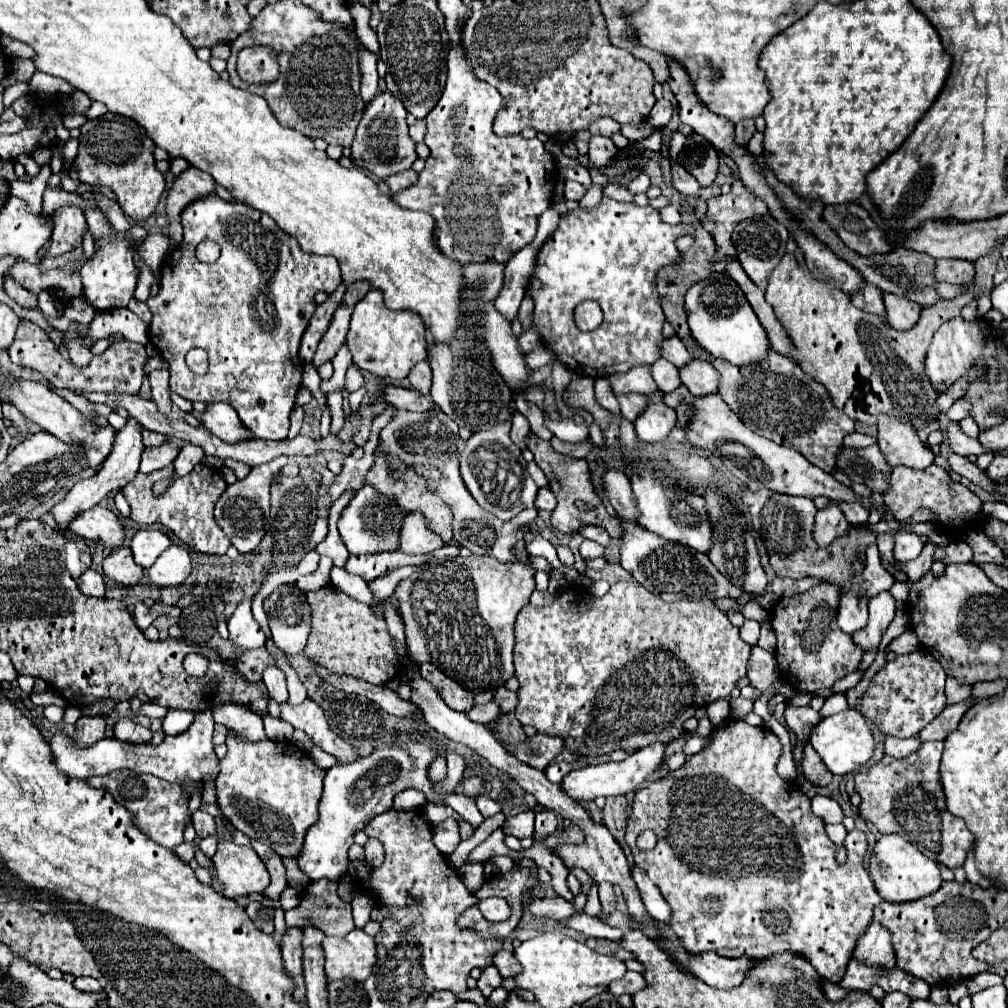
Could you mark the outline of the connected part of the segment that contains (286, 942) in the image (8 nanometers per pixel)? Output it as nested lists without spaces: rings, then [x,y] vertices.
[[[290,926],[282,936],[282,958],[288,974],[292,974],[296,986],[294,998],[304,998],[304,982],[302,982],[302,928]]]

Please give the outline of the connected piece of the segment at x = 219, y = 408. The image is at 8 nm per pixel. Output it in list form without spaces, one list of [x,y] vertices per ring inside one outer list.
[[[226,402],[208,404],[206,410],[202,412],[202,426],[224,442],[238,442],[242,438],[252,438],[250,430],[246,430],[240,418],[236,416],[236,410],[232,410],[232,406]]]

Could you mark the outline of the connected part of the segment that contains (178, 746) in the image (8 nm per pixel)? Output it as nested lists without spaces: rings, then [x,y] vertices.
[[[204,710],[204,712],[196,714],[196,718],[188,730],[184,730],[177,736],[166,736],[164,742],[159,745],[135,745],[113,737],[102,738],[92,746],[80,748],[64,732],[56,732],[48,744],[50,744],[58,770],[76,780],[86,780],[88,776],[106,776],[114,770],[130,768],[134,772],[154,774],[168,782],[182,784],[182,780],[194,780],[198,786],[202,786],[202,780],[206,776],[216,778],[216,774],[218,774],[218,758],[216,758],[214,746],[212,746],[212,728],[214,728],[214,718],[212,718],[210,710]]]

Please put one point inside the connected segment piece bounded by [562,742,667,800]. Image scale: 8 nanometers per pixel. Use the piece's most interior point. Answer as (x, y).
(611, 778)

